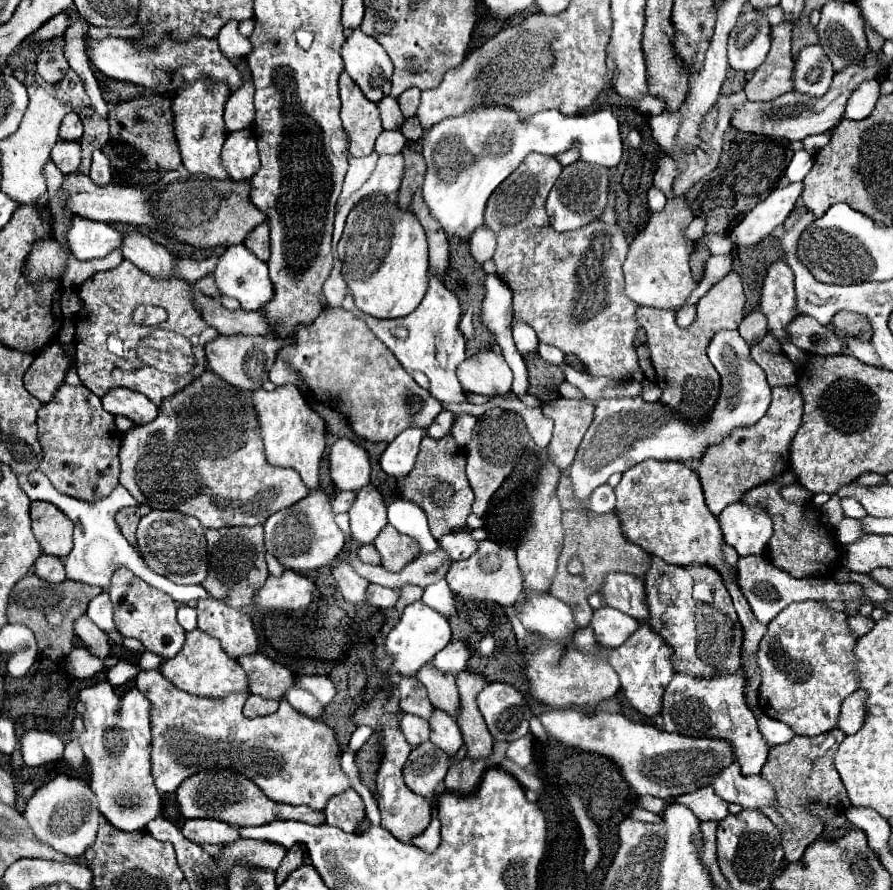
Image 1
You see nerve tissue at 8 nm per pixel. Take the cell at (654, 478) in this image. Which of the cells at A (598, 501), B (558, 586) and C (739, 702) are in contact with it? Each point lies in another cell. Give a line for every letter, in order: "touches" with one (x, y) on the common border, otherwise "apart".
A: touches (615, 498)
B: touches (627, 538)
C: touches (743, 676)

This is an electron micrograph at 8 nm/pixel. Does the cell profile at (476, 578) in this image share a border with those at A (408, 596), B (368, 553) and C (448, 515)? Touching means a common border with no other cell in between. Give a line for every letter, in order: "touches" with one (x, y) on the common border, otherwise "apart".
A: apart
B: apart
C: apart

